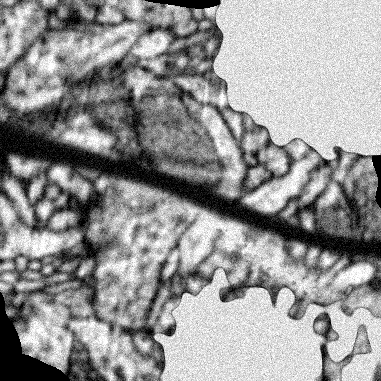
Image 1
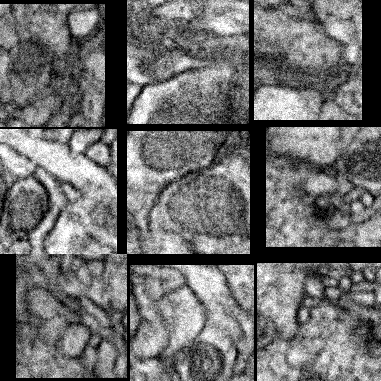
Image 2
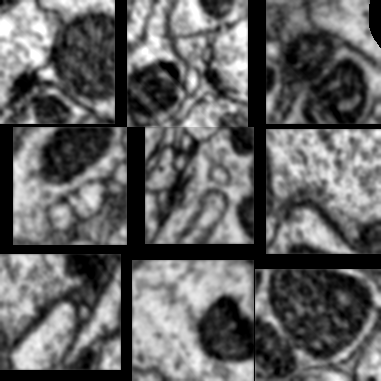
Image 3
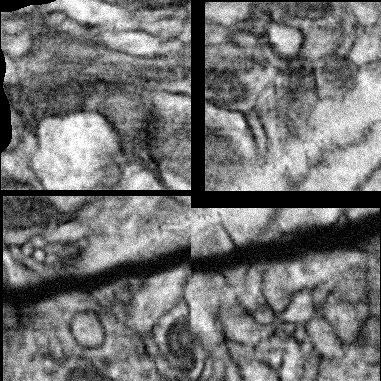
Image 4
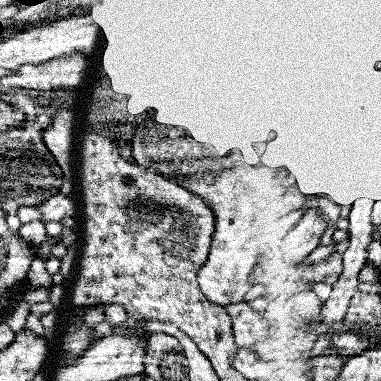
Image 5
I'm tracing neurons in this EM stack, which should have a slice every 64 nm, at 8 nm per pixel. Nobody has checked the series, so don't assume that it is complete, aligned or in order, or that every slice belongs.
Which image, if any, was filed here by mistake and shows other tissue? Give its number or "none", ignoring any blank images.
3

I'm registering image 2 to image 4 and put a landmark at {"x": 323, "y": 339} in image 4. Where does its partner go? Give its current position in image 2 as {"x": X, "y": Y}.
{"x": 73, "y": 342}

